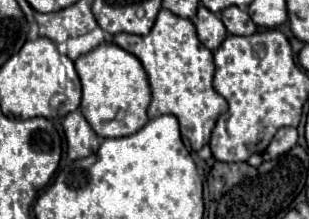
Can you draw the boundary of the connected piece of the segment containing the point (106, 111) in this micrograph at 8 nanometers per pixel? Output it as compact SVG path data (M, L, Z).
M101 43L87 55L81 55L75 61L75 69L83 85L83 99L79 109L99 137L107 139L133 135L133 131L139 131L149 121L147 107L151 101L151 89L147 73L135 55L127 53L115 43Z

